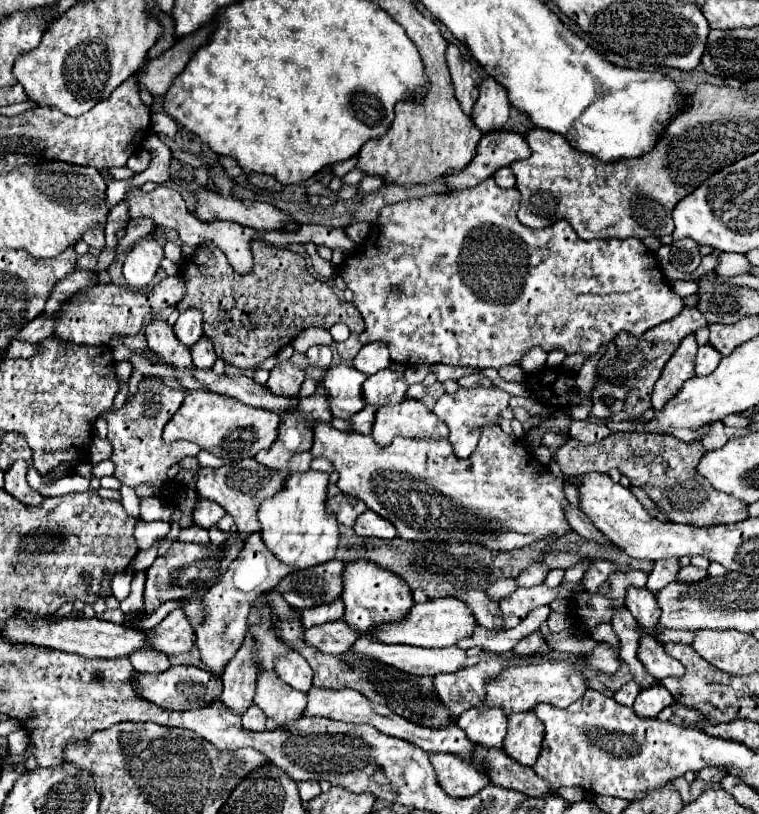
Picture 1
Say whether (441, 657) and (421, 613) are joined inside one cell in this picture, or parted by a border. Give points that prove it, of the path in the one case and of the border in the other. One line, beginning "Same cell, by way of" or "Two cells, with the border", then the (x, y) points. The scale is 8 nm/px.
Two cells, with the border (366, 634), (369, 637), (374, 638), (374, 640), (384, 641), (386, 644), (409, 644), (412, 646), (428, 648), (448, 647), (456, 645)

